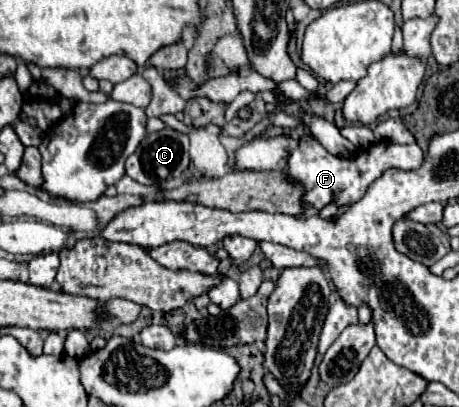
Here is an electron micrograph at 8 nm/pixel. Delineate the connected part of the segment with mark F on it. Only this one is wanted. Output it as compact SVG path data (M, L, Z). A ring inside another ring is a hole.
M304 139L300 147L290 155L288 165L286 165L286 177L290 183L300 183L304 193L300 197L304 207L316 207L322 209L328 203L334 205L346 205L358 201L368 185L382 175L388 167L398 167L398 169L418 169L422 163L422 149L412 143L412 145L398 145L390 141L378 141L376 147L360 151L356 157L336 157L330 155L320 143L314 139Z

